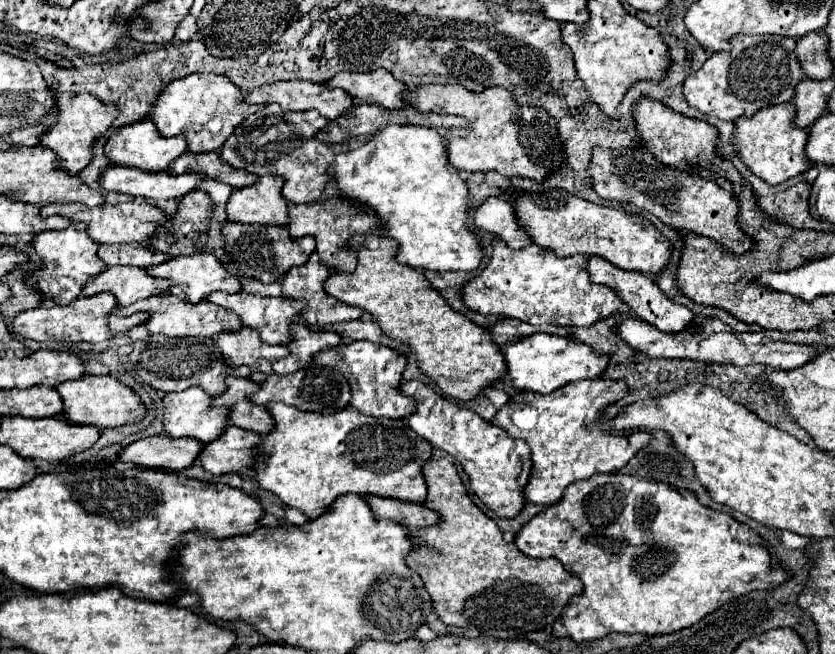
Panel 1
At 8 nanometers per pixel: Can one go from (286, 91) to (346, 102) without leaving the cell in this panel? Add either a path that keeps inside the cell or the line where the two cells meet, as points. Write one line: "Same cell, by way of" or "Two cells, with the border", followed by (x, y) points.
Same cell, by way of (317, 101), (333, 107)

